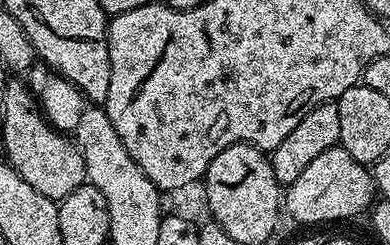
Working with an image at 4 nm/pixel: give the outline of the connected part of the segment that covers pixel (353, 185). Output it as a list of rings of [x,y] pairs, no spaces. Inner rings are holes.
[[[340,145],[332,146],[327,152],[315,156],[307,168],[303,168],[299,180],[288,183],[283,202],[297,222],[337,222],[340,218],[353,218],[374,205],[374,175],[370,167],[356,162]]]

